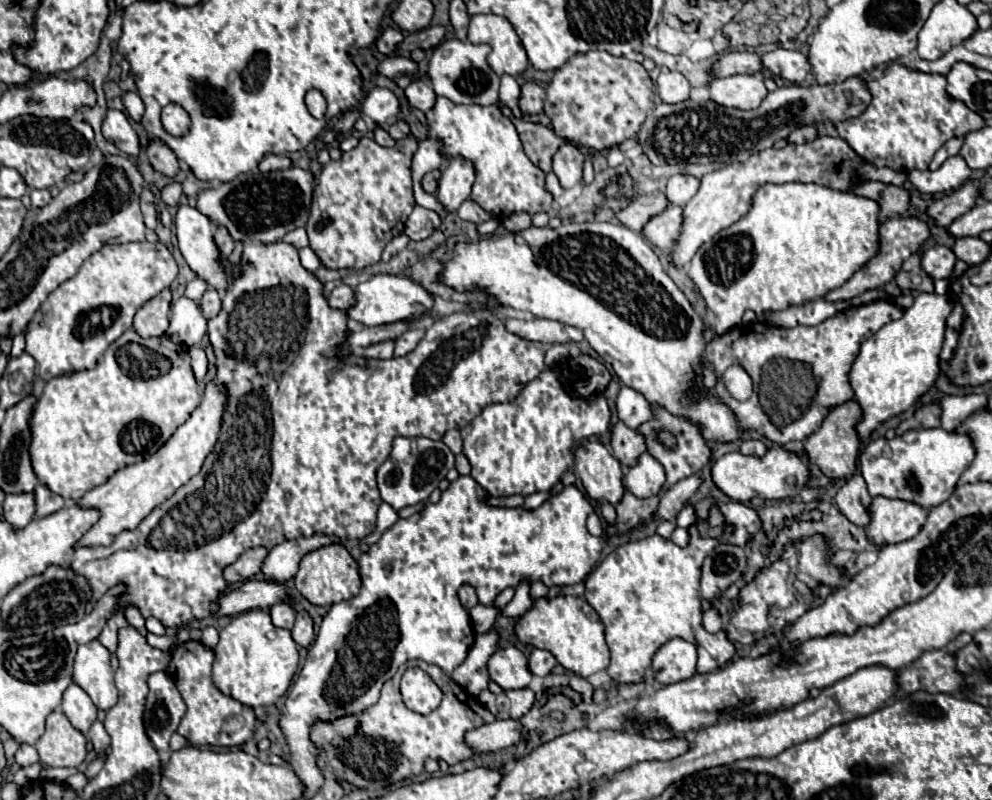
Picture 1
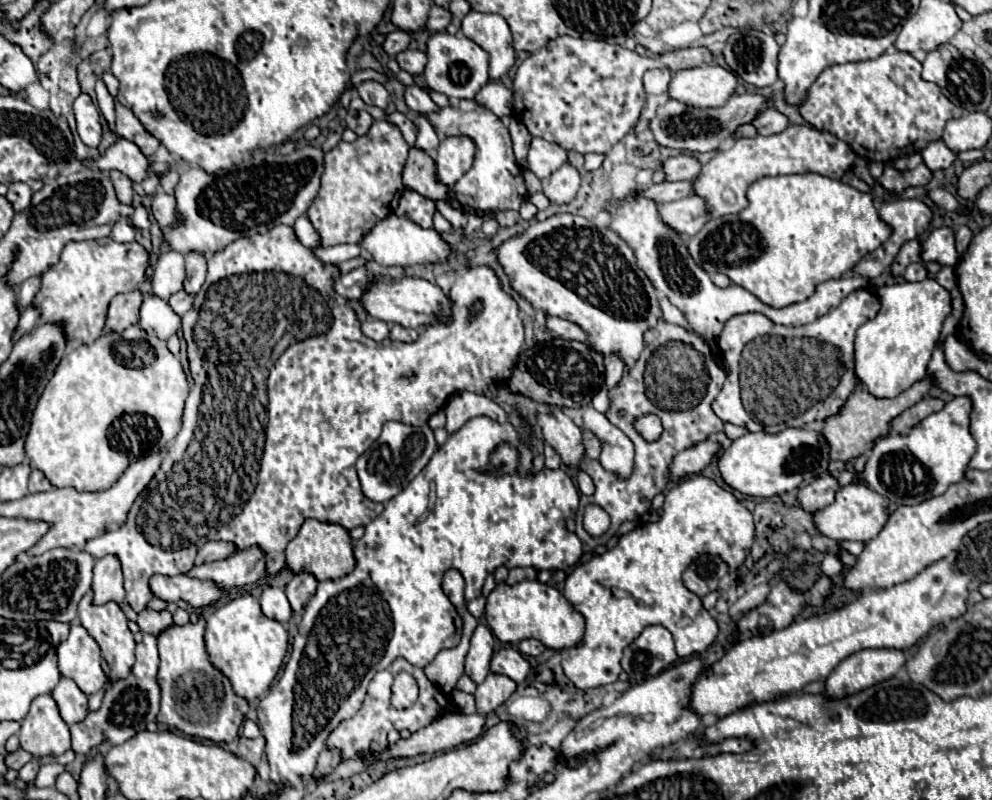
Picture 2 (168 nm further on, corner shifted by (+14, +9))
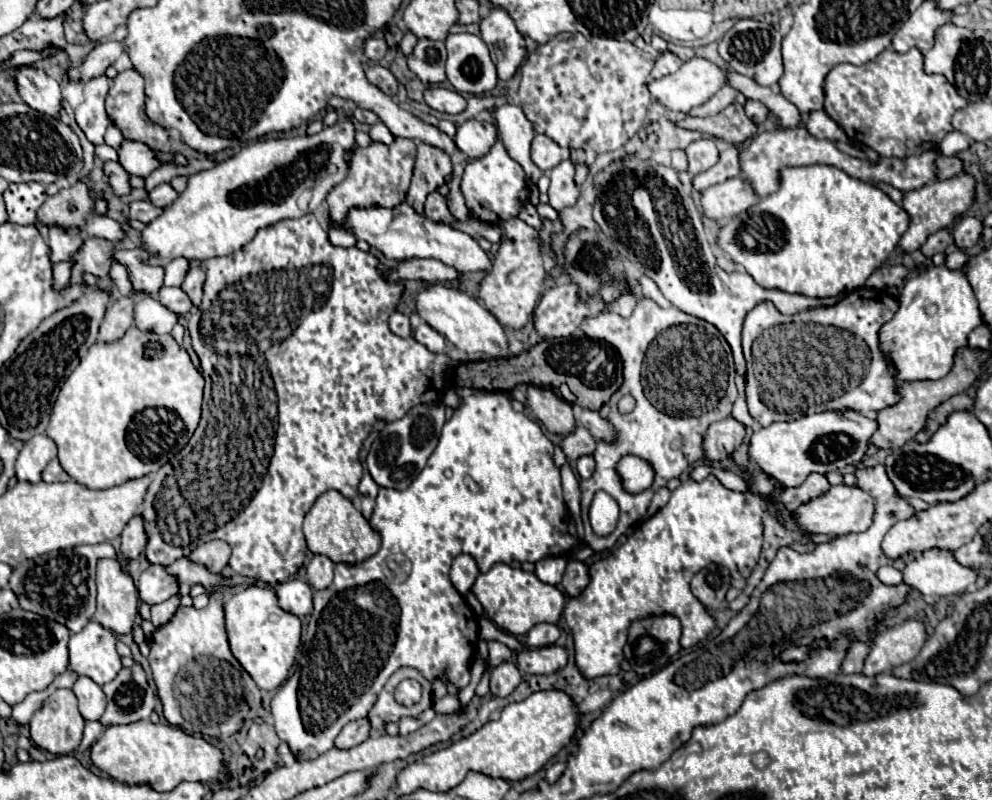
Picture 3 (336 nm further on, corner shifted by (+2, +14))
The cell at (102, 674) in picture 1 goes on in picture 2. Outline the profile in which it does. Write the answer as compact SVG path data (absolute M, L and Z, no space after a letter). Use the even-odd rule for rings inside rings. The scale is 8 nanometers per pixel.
M76 621L70 625L68 639L58 645L58 669L64 677L76 681L76 685L86 693L98 693L104 689L106 675L100 667L102 655L98 643L92 635Z

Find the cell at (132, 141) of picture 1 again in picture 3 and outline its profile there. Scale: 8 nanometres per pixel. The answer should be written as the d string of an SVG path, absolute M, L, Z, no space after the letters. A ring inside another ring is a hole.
M104 74L88 80L84 88L84 102L74 110L78 126L84 130L86 138L92 144L104 144L104 134L110 122L104 108L108 88L110 88L110 82Z

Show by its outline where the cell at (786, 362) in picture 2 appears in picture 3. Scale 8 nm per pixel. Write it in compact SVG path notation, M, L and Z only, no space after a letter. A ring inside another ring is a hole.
M858 288L846 294L844 300L840 300L836 306L808 310L794 316L780 314L772 302L758 304L754 310L746 314L741 335L743 354L748 364L744 392L746 392L746 404L748 404L750 416L758 420L762 426L770 426L772 422L784 420L786 416L782 414L800 416L810 406L828 404L828 410L840 410L840 412L854 410L858 414L872 416L880 408L896 404L896 400L900 398L896 392L898 384L896 384L892 366L888 366L888 362L884 360L878 348L878 330L884 322L888 322L894 316L896 308L898 308L896 298L892 298L884 290L874 290L874 288Z

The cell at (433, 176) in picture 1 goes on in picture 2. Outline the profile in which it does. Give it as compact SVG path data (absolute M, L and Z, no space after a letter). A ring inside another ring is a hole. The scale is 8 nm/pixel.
M410 147L404 173L402 173L402 181L406 189L412 189L432 201L438 201L438 199L446 201L450 193L448 185L440 185L440 181L436 181L434 159L418 147Z

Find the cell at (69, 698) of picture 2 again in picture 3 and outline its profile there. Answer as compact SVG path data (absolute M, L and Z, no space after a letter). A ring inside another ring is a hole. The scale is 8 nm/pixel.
M78 676L78 680L72 686L72 692L78 698L78 708L84 720L100 720L106 708L106 696L102 688L88 680L88 676Z

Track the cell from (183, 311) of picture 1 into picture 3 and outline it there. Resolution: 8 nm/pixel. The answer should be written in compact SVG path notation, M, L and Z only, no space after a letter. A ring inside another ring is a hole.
M144 294L136 302L136 326L146 332L156 332L156 334L168 334L174 324L178 322L178 314L154 300L150 294Z

